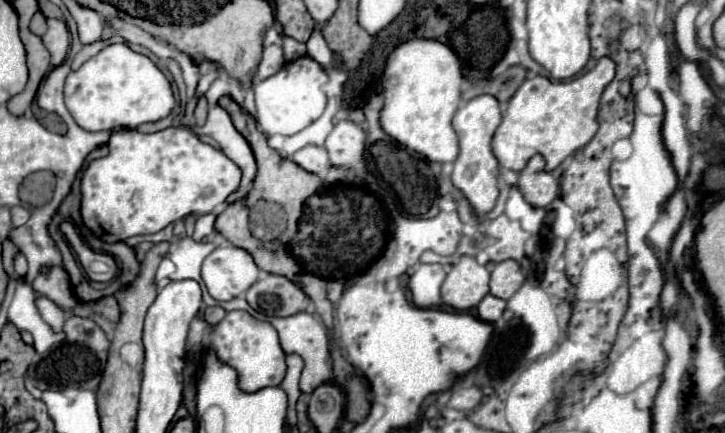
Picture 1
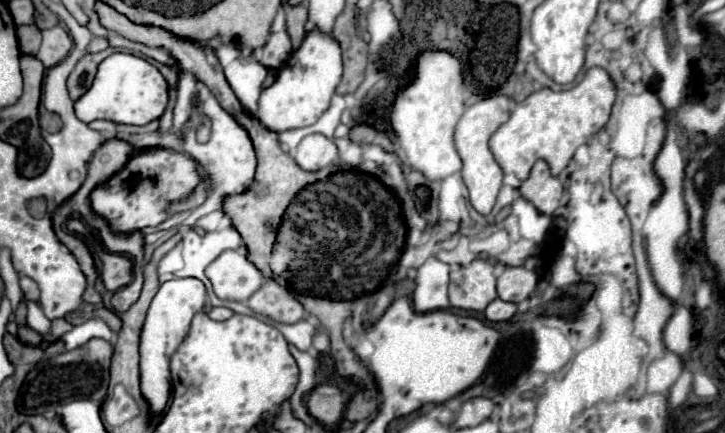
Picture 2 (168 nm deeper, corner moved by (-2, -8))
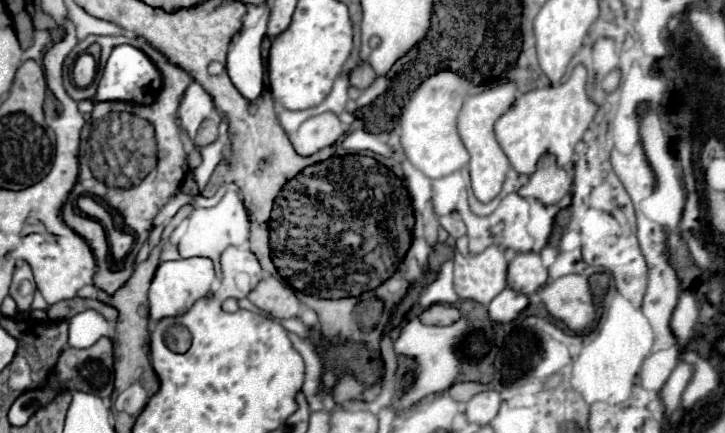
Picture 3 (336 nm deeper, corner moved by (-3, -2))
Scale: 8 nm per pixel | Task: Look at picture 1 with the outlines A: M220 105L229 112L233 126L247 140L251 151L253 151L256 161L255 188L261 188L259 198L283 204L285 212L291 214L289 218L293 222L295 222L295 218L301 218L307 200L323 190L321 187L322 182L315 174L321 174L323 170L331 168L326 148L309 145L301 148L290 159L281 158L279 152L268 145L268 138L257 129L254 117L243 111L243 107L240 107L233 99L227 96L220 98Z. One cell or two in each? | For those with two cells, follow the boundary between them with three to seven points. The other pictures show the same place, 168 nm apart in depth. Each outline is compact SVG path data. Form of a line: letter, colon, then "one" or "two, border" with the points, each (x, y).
A: two, border (290, 160), (302, 167), (314, 175)

